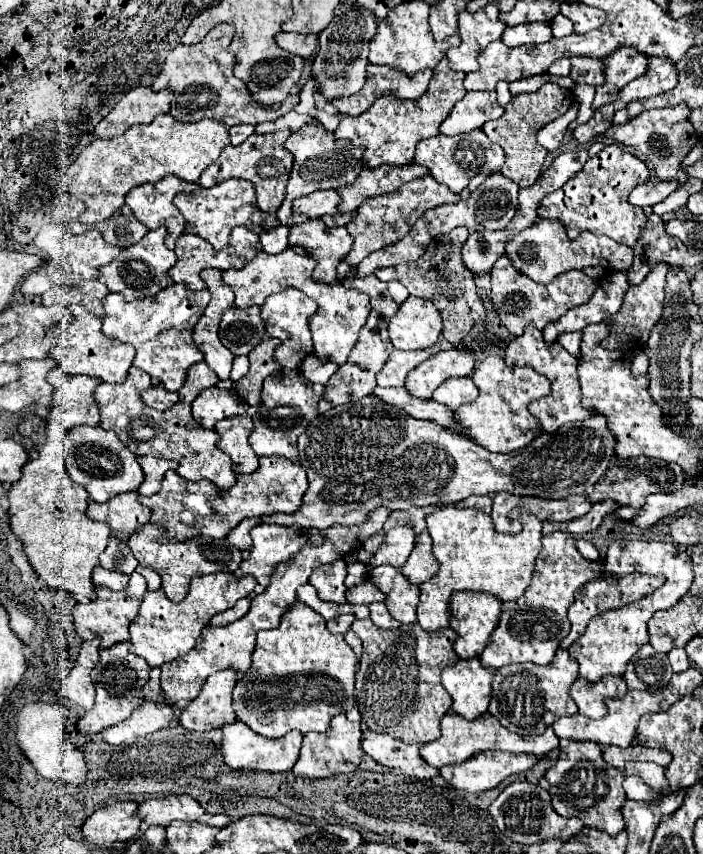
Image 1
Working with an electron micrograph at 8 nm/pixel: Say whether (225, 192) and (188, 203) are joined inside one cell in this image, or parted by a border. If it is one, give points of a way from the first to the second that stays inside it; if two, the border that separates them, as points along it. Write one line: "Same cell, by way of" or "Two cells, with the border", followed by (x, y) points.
Same cell, by way of (197, 197)

